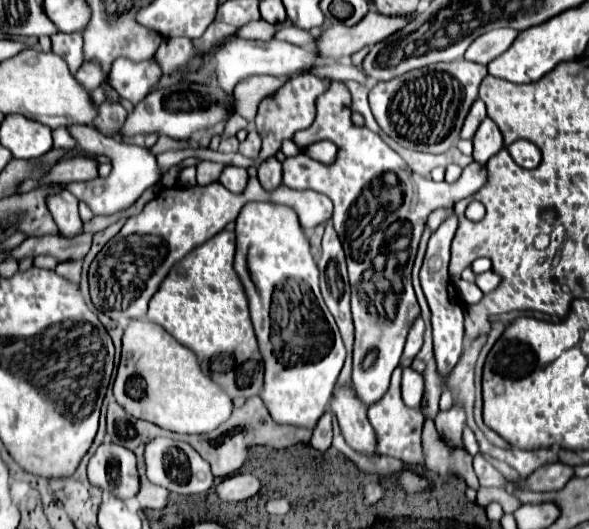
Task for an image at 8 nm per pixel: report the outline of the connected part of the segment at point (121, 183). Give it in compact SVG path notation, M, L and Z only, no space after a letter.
M69 125L67 131L75 137L75 141L79 141L79 147L87 153L101 153L111 157L111 173L107 177L95 177L87 183L71 183L67 185L67 189L79 199L85 201L89 205L89 209L95 215L113 215L125 207L129 207L133 201L139 199L139 195L147 189L159 183L161 179L161 171L157 167L155 155L151 155L145 147L137 147L137 145L123 145L119 139L115 137L107 137L103 133L99 133L95 127L91 125Z

